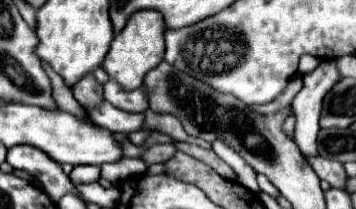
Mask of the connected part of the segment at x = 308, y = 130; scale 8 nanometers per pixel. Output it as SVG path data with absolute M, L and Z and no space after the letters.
M322 60L312 72L304 74L304 86L292 100L292 112L296 118L292 140L304 158L318 156L318 118L322 108L322 98L340 80L334 60Z

